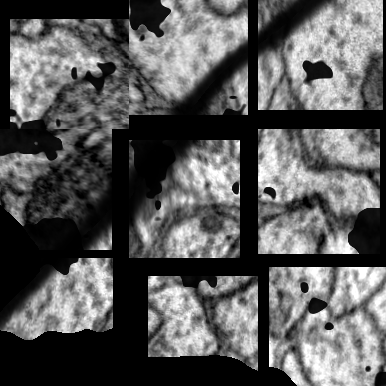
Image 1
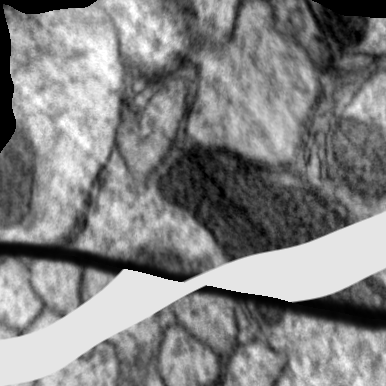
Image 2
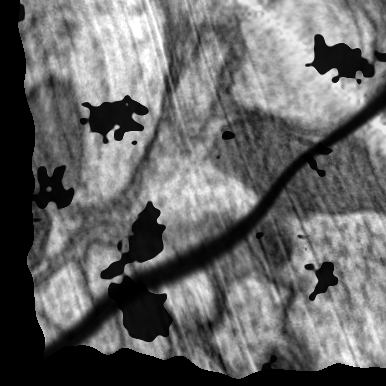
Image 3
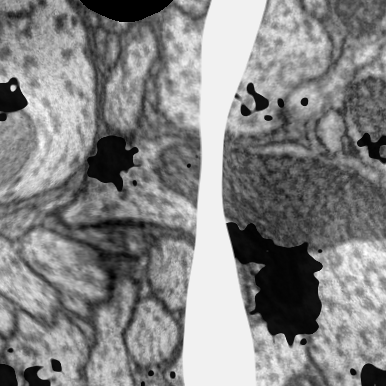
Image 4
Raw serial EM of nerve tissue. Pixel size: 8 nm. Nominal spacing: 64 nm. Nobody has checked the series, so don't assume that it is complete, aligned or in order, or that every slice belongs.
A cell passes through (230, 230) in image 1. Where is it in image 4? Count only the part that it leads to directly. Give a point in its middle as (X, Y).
(178, 269)

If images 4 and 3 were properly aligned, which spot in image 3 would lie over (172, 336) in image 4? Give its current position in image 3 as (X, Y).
(206, 286)

